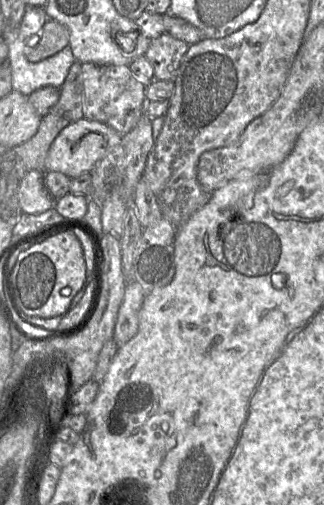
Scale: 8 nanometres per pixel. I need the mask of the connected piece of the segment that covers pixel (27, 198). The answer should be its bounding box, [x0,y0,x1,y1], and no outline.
[18,171,55,214]

